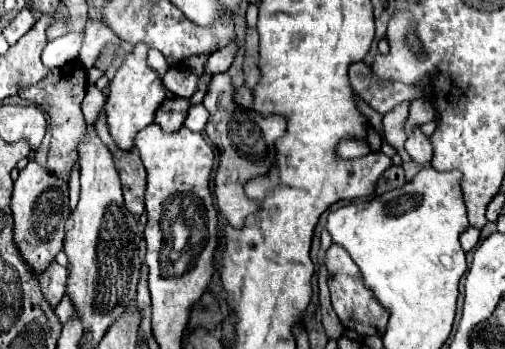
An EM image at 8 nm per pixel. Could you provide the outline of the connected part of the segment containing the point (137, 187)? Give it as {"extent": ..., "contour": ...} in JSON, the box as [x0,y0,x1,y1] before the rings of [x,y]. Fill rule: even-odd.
{"extent":[96,110,146,216],"contour":[[[104,110],[100,112],[100,116],[96,120],[96,130],[98,130],[102,142],[108,146],[108,150],[114,156],[114,164],[116,164],[116,170],[118,170],[120,180],[122,180],[122,192],[124,192],[124,202],[126,202],[128,212],[134,214],[134,216],[142,216],[144,214],[146,172],[144,172],[144,166],[138,158],[138,152],[118,148],[118,144],[110,136]]]}

